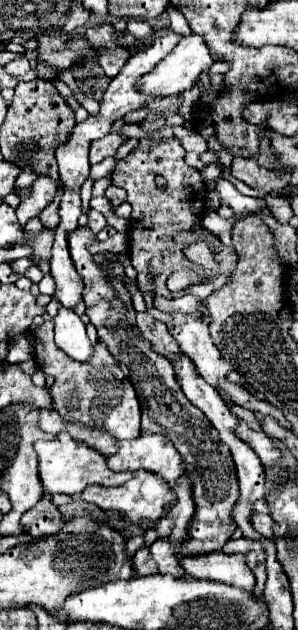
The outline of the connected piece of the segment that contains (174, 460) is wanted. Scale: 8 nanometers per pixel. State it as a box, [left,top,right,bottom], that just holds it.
[107,434,187,484]

